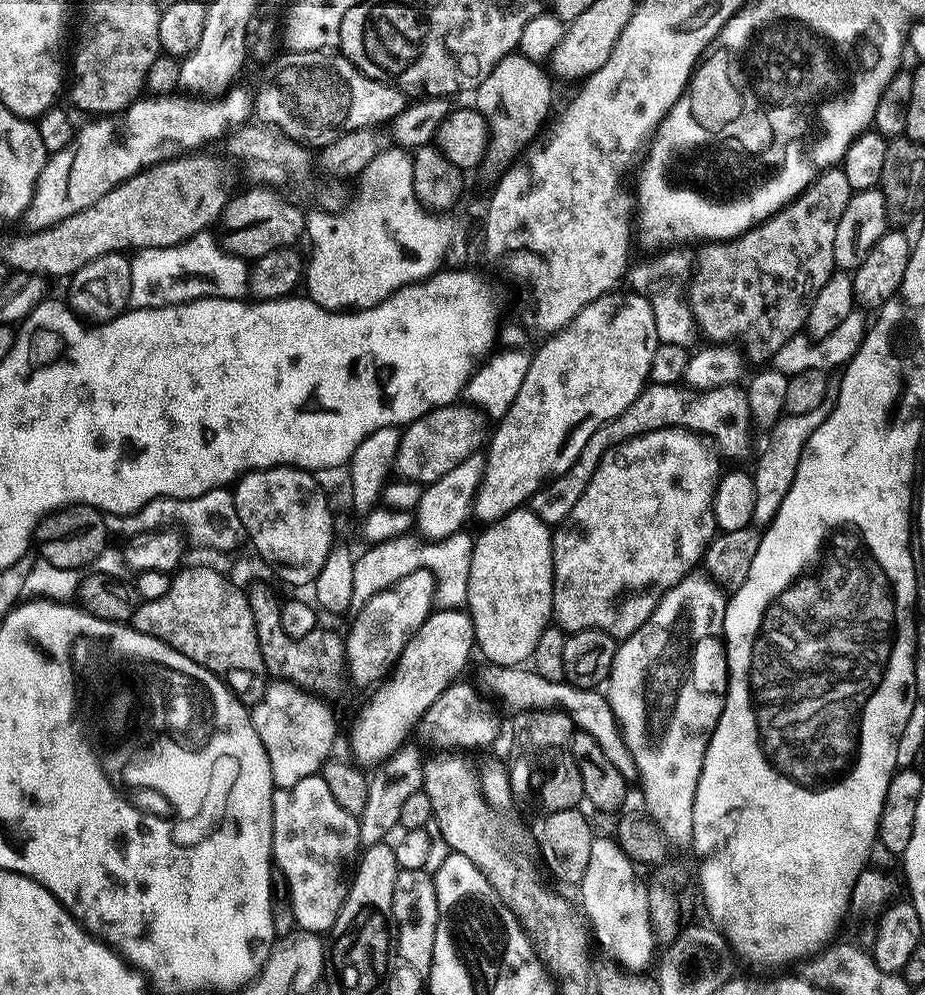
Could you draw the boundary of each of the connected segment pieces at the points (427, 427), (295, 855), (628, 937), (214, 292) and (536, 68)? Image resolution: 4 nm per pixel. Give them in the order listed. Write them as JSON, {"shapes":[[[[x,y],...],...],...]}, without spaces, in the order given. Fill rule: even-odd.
{"shapes":[[[[453,402],[413,420],[400,434],[395,475],[400,475],[404,480],[413,480],[419,486],[427,486],[442,478],[442,474],[450,474],[458,462],[477,455],[485,447],[485,418],[485,413],[475,407],[464,402]]],[[[323,775],[307,776],[302,778],[302,782],[294,782],[294,786],[276,788],[273,791],[272,859],[279,875],[281,872],[288,883],[286,895],[292,903],[292,913],[299,931],[324,934],[327,928],[335,929],[336,919],[346,895],[342,884],[340,888],[340,867],[343,866],[344,860],[351,861],[361,847],[359,824],[359,819],[353,813],[338,806],[338,801],[334,799],[334,794],[330,794],[330,786],[326,786]]],[[[597,835],[595,839],[593,839],[592,845],[590,846],[590,862],[588,865],[586,865],[586,874],[581,878],[578,885],[578,891],[580,891],[581,900],[579,900],[579,903],[582,905],[583,913],[586,915],[586,918],[590,923],[590,928],[593,932],[595,941],[599,945],[601,943],[604,946],[605,950],[608,951],[609,954],[612,955],[618,963],[620,963],[617,965],[619,965],[621,969],[627,970],[633,974],[644,974],[649,971],[647,968],[650,967],[651,964],[653,967],[654,958],[652,962],[652,955],[655,954],[656,947],[658,947],[656,931],[652,928],[652,919],[650,918],[650,906],[648,905],[648,893],[650,891],[650,888],[649,885],[646,886],[643,884],[642,881],[640,881],[640,876],[638,873],[636,873],[636,870],[638,870],[637,865],[631,859],[629,859],[623,849],[620,848],[620,845],[617,843],[617,841],[613,839],[611,835],[608,836]]],[[[205,230],[174,246],[139,249],[131,257],[129,305],[132,308],[165,308],[204,296],[221,296],[224,300],[247,297],[249,265],[239,256],[229,256],[212,234]]],[[[519,54],[507,56],[502,58],[502,62],[498,62],[498,66],[494,66],[494,70],[490,70],[490,74],[474,90],[474,97],[476,96],[474,107],[484,116],[490,133],[482,165],[482,172],[488,176],[496,178],[506,172],[509,165],[517,159],[515,156],[520,151],[523,153],[533,143],[531,140],[536,131],[540,127],[541,129],[545,127],[553,111],[551,84],[553,81],[549,73],[545,69],[544,73],[540,68],[543,67],[537,61],[525,56]]]]}

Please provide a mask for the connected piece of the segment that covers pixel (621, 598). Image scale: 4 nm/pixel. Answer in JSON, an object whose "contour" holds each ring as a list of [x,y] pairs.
{"contour":[[[659,428],[653,432],[643,432],[632,440],[625,440],[615,451],[604,457],[604,461],[590,478],[582,498],[578,498],[570,504],[568,517],[561,522],[560,529],[557,527],[552,534],[552,615],[555,623],[563,628],[565,633],[597,628],[606,630],[606,634],[616,637],[617,641],[624,640],[630,634],[634,634],[634,630],[641,628],[646,622],[646,618],[650,618],[650,614],[656,608],[656,601],[662,595],[662,588],[659,588],[659,584],[667,585],[673,578],[685,575],[684,552],[679,548],[679,544],[688,548],[690,563],[696,564],[699,560],[701,563],[706,552],[704,516],[706,520],[712,507],[712,494],[716,481],[722,475],[719,459],[721,460],[721,457],[718,455],[717,449],[701,433],[692,432],[688,428]]]}

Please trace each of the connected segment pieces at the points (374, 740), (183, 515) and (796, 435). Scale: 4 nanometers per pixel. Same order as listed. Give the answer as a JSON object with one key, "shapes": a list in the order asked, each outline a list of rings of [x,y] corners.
{"shapes":[[[[464,608],[433,611],[410,642],[406,642],[390,675],[375,689],[377,692],[369,698],[368,705],[356,716],[352,728],[351,759],[361,769],[375,769],[405,746],[412,726],[418,720],[423,721],[434,700],[458,680],[459,672],[468,664],[468,655],[474,652],[475,643],[472,617]]],[[[227,487],[215,488],[193,500],[167,500],[163,496],[146,502],[146,506],[130,514],[107,514],[104,516],[104,525],[109,533],[116,535],[117,532],[120,538],[137,536],[143,532],[159,532],[175,526],[198,547],[213,548],[216,552],[228,552],[235,544],[245,543],[246,540],[242,518],[238,518],[232,492]]],[[[830,394],[822,398],[822,406],[815,410],[809,410],[806,414],[785,414],[776,421],[771,428],[768,442],[768,450],[763,454],[760,462],[754,467],[754,479],[756,481],[756,497],[754,498],[753,521],[770,522],[778,514],[782,506],[782,498],[790,494],[790,486],[794,486],[794,474],[798,470],[798,462],[802,462],[802,454],[810,434],[822,426],[822,422],[834,410],[836,405],[835,395]]]]}

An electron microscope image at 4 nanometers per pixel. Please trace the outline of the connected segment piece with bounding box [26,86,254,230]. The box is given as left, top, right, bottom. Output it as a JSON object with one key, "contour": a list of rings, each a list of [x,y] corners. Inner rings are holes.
{"contour":[[[233,86],[223,96],[212,99],[197,98],[192,94],[180,94],[184,96],[148,94],[124,109],[122,113],[124,125],[121,128],[112,118],[96,118],[91,121],[93,124],[85,123],[72,143],[62,150],[51,153],[48,161],[44,163],[32,195],[32,205],[26,213],[26,221],[28,220],[29,224],[27,227],[32,230],[50,228],[66,217],[78,214],[86,206],[98,202],[98,198],[102,198],[107,192],[119,186],[123,180],[130,179],[144,168],[175,157],[181,150],[203,149],[200,148],[203,144],[208,144],[219,136],[219,140],[227,137],[233,130],[249,123],[254,112],[254,96],[249,89],[247,92],[240,87]],[[120,132],[124,135],[124,144],[119,140]]]}

